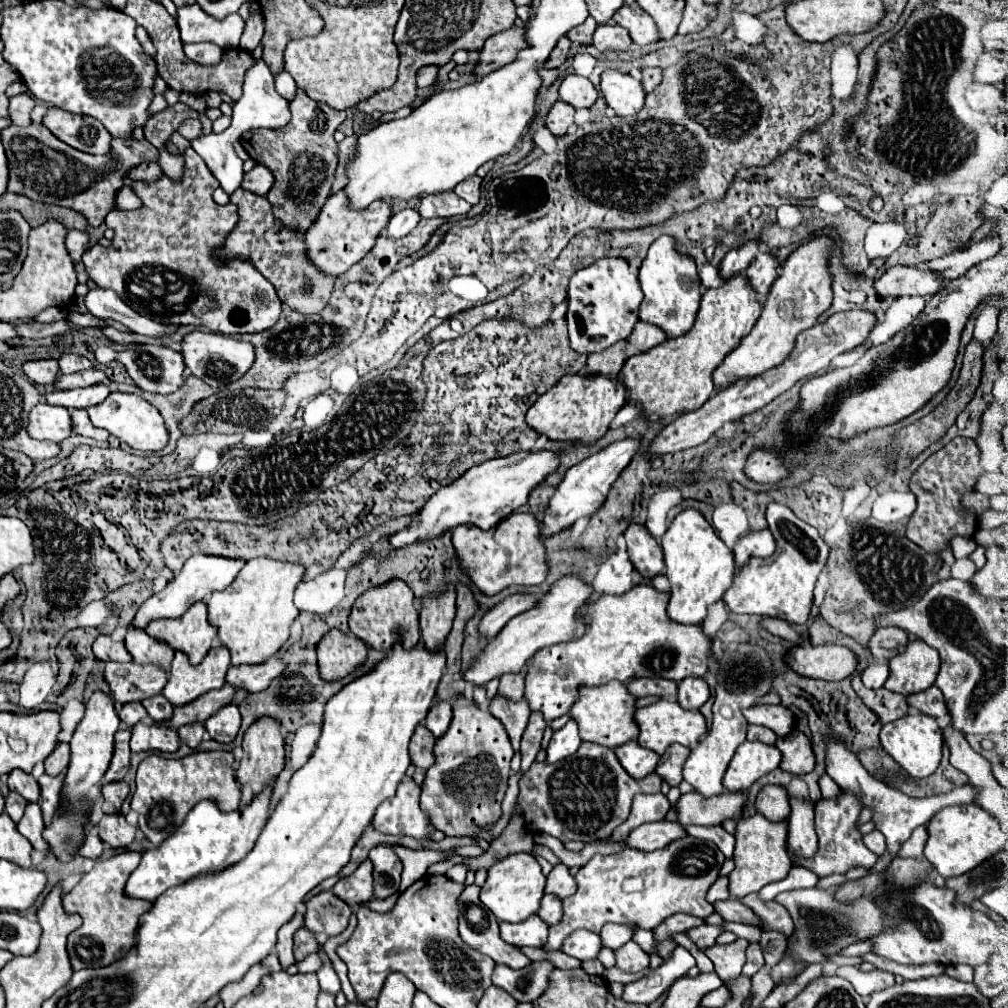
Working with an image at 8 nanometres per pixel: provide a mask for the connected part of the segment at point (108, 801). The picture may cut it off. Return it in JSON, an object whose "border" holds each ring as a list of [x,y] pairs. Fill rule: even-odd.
{"border":[[[118,780],[118,782],[112,782],[112,784],[104,784],[102,786],[102,812],[104,814],[112,814],[112,812],[118,812],[124,798],[128,796],[130,792],[130,786],[124,782],[124,780]]]}

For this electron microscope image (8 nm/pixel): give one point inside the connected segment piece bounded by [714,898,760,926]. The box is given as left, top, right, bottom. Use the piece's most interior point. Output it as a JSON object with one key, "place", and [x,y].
{"place":[733,910]}

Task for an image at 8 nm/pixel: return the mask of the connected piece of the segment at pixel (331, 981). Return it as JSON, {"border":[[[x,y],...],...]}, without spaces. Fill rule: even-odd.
{"border":[[[320,944],[318,946],[318,952],[316,952],[322,960],[322,968],[316,972],[318,974],[318,980],[320,980],[320,990],[322,992],[328,992],[328,994],[338,994],[340,992],[340,978],[338,974],[334,972],[332,968],[332,962],[328,958],[328,954],[324,952],[324,946]]]}

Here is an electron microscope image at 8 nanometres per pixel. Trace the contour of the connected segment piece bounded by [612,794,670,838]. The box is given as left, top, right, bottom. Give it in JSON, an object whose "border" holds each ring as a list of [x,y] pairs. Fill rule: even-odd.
{"border":[[[638,794],[638,798],[634,798],[632,802],[630,818],[622,826],[618,826],[618,830],[614,830],[612,838],[626,838],[630,830],[638,828],[644,822],[664,820],[668,810],[670,810],[670,802],[664,794]]]}

